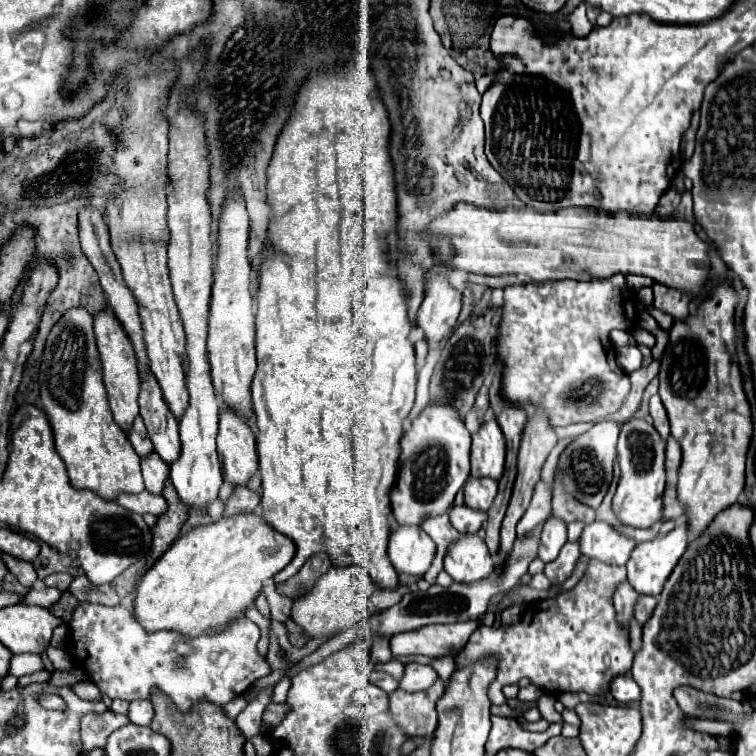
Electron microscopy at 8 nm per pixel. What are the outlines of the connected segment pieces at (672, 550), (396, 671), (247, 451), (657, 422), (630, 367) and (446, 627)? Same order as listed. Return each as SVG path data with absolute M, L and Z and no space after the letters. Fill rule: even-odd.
M686 524L676 526L666 536L638 544L626 564L628 582L632 584L632 588L638 594L658 596L670 572L682 558L686 546Z
M390 660L387 663L381 663L374 666L374 670L384 671L388 674L392 674L396 680L402 678L402 672L404 672L404 664L398 662L398 660Z
M222 406L216 444L224 468L224 480L234 486L242 486L258 472L258 452L252 424L246 424L242 416L234 416L234 412L226 412Z
M652 396L650 398L650 416L654 418L654 428L666 440L670 436L670 426L668 426L668 416L666 416L666 410L662 408L660 396Z
M626 346L622 350L618 350L618 366L624 372L634 372L642 366L642 354L638 350L638 346Z
M454 622L454 624L430 624L418 628L418 632L404 632L404 636L394 636L390 640L390 650L394 656L444 656L448 652L460 652L470 634L478 628L478 622Z

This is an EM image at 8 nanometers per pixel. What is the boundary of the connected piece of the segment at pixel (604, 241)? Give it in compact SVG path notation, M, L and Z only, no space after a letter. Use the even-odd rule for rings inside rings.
M458 204L448 214L442 214L430 224L432 240L442 234L450 234L454 246L454 258L450 260L454 268L476 272L476 274L516 274L524 280L544 282L544 280L592 280L606 278L622 272L650 276L654 282L664 286L680 288L690 294L698 294L704 286L710 270L708 246L696 236L694 228L686 220L660 218L654 216L634 216L632 212L596 212L596 208L566 208L550 214L536 212L532 208L506 208L506 210L486 210L472 204Z

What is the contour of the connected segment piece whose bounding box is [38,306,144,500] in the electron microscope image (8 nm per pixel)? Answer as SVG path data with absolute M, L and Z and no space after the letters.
M70 308L50 330L38 374L40 400L54 430L56 450L66 464L74 488L88 488L106 500L120 492L138 494L144 490L140 458L130 448L130 440L116 426L106 388L102 382L102 364L96 350L92 314L82 308Z

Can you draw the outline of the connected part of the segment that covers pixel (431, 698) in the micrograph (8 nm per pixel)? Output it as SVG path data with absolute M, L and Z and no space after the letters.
M438 678L430 690L404 692L396 690L390 694L390 716L406 732L406 736L430 736L436 730L436 700L444 692L444 684Z

